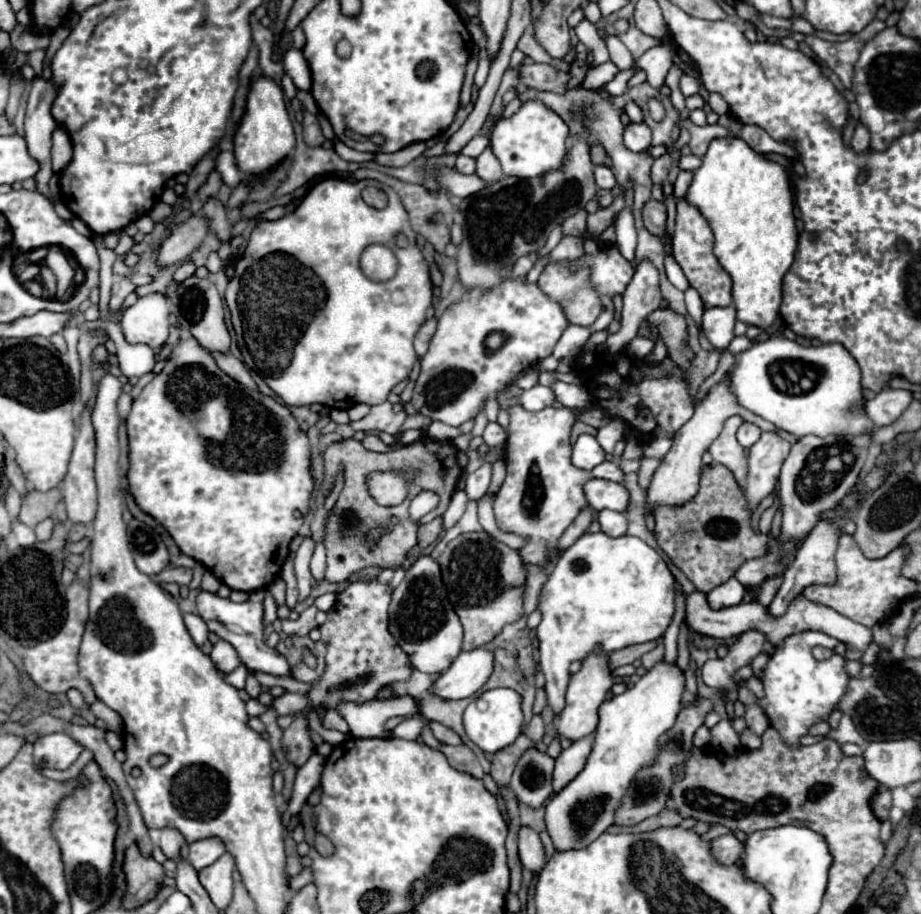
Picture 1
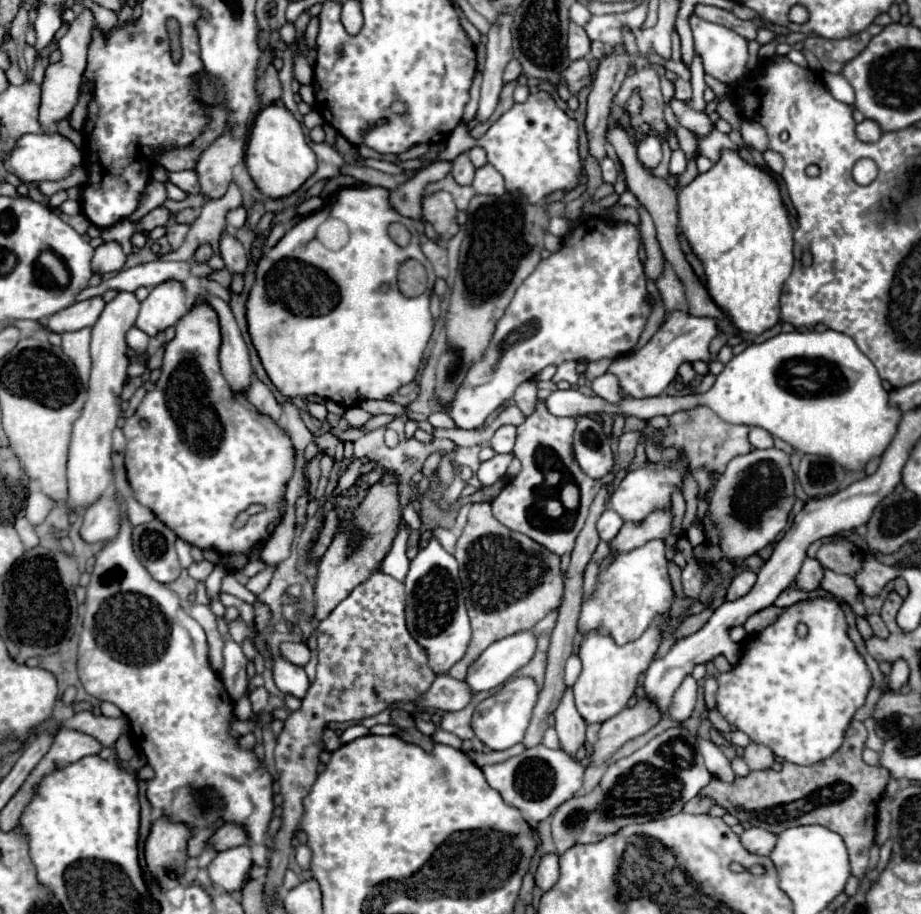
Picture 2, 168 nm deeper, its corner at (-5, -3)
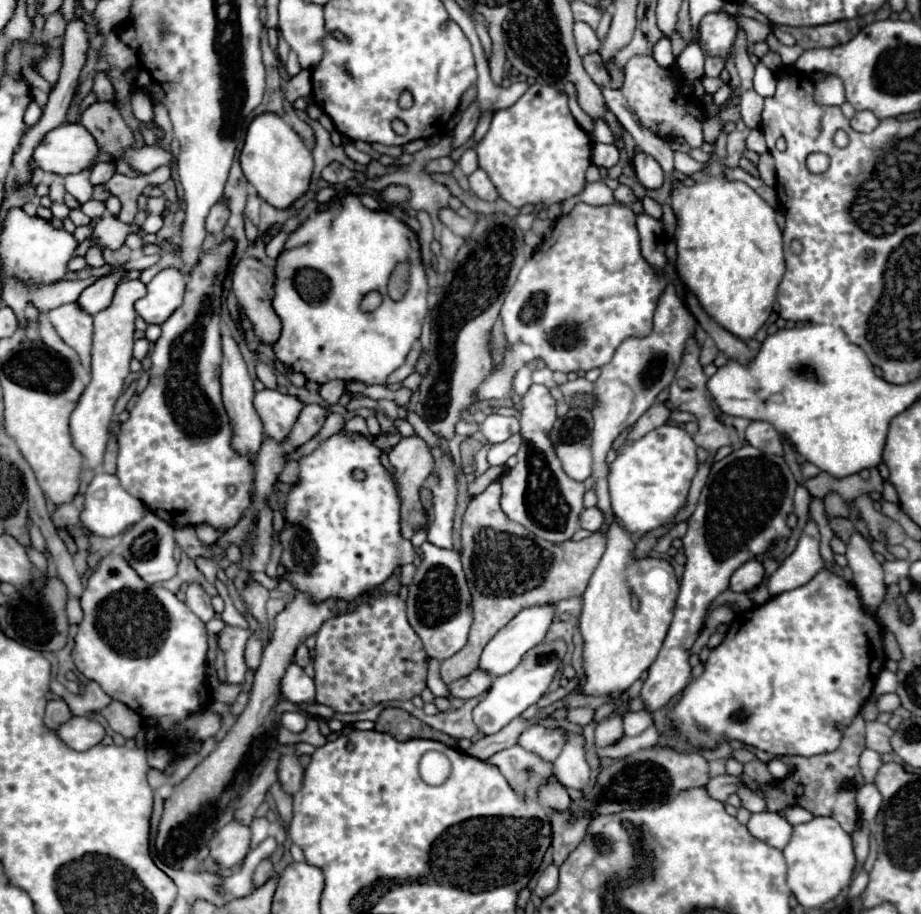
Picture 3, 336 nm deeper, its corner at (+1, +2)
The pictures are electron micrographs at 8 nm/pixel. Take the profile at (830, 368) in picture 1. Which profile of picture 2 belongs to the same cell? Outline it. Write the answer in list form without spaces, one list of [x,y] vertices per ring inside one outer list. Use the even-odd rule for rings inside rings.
[[[792,331],[792,333],[780,333],[764,343],[750,345],[746,351],[736,355],[724,371],[718,375],[712,389],[704,395],[692,393],[692,395],[658,395],[658,397],[646,397],[646,399],[622,399],[620,405],[612,405],[604,401],[602,397],[588,397],[582,395],[578,389],[568,391],[552,391],[550,397],[544,399],[546,409],[552,415],[558,417],[582,417],[590,413],[620,413],[620,415],[632,415],[638,419],[650,419],[656,415],[672,415],[676,411],[688,411],[694,407],[710,407],[714,413],[718,413],[724,421],[730,423],[742,423],[742,425],[754,425],[766,429],[770,435],[780,437],[794,449],[802,454],[813,454],[835,465],[846,465],[848,471],[858,469],[866,465],[866,461],[874,455],[882,455],[888,443],[892,441],[898,421],[902,419],[902,413],[888,405],[888,393],[882,387],[882,381],[878,377],[876,367],[872,361],[858,349],[858,345],[844,333],[838,331]]]

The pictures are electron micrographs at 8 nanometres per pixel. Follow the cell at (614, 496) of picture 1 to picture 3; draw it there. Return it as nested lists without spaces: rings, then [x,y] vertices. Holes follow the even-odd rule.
[[[676,424],[658,426],[642,438],[626,442],[618,448],[618,456],[610,464],[608,474],[612,510],[636,542],[648,532],[668,526],[676,518],[678,510],[686,506],[696,470],[696,444],[692,436]]]

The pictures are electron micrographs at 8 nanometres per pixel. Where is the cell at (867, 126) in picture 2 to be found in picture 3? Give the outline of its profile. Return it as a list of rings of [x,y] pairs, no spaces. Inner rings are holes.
[[[862,110],[862,112],[856,112],[856,116],[850,120],[850,124],[858,132],[872,132],[880,124],[880,120],[870,110]]]

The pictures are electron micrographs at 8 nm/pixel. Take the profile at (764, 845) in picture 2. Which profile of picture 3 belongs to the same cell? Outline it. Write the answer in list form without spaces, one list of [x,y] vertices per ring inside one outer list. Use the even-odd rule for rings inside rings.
[[[776,812],[752,814],[748,822],[748,830],[752,832],[752,836],[764,840],[766,844],[772,844],[778,850],[782,850],[792,836],[792,824]]]

